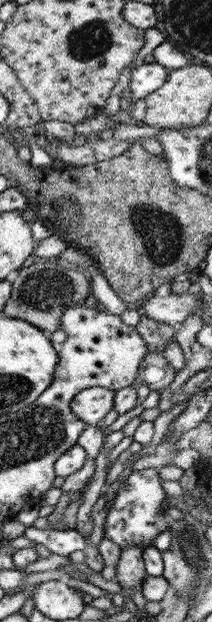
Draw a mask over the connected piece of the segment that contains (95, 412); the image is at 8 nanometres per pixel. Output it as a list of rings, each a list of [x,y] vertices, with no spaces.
[[[87,387],[71,399],[71,413],[85,425],[99,425],[100,419],[113,410],[113,395],[114,391],[103,387]]]

